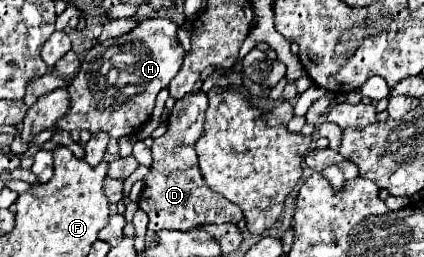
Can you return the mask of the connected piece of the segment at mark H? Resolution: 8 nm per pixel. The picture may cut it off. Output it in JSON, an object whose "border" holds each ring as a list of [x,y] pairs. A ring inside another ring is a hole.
{"border":[[[153,17],[139,23],[133,31],[119,39],[109,39],[107,43],[97,43],[83,57],[79,73],[69,85],[71,107],[67,115],[53,127],[33,138],[32,145],[41,146],[49,141],[57,131],[87,129],[91,133],[105,131],[109,137],[121,139],[123,135],[133,135],[153,113],[155,97],[169,81],[179,73],[185,51],[177,41],[177,25],[169,19]],[[109,71],[119,71],[115,85],[107,83]]]}

